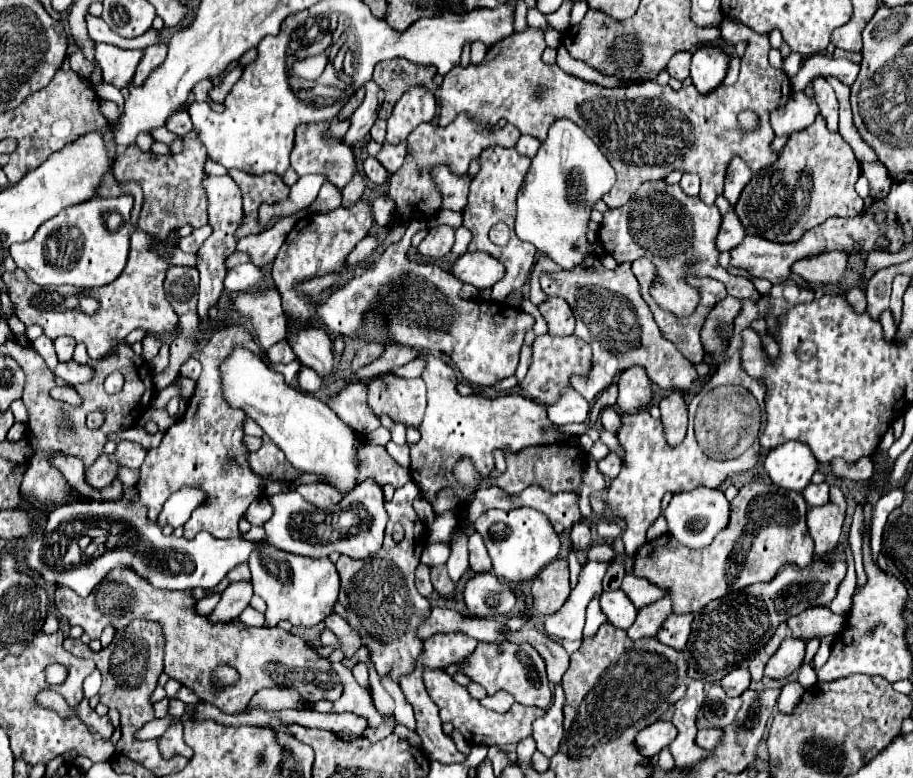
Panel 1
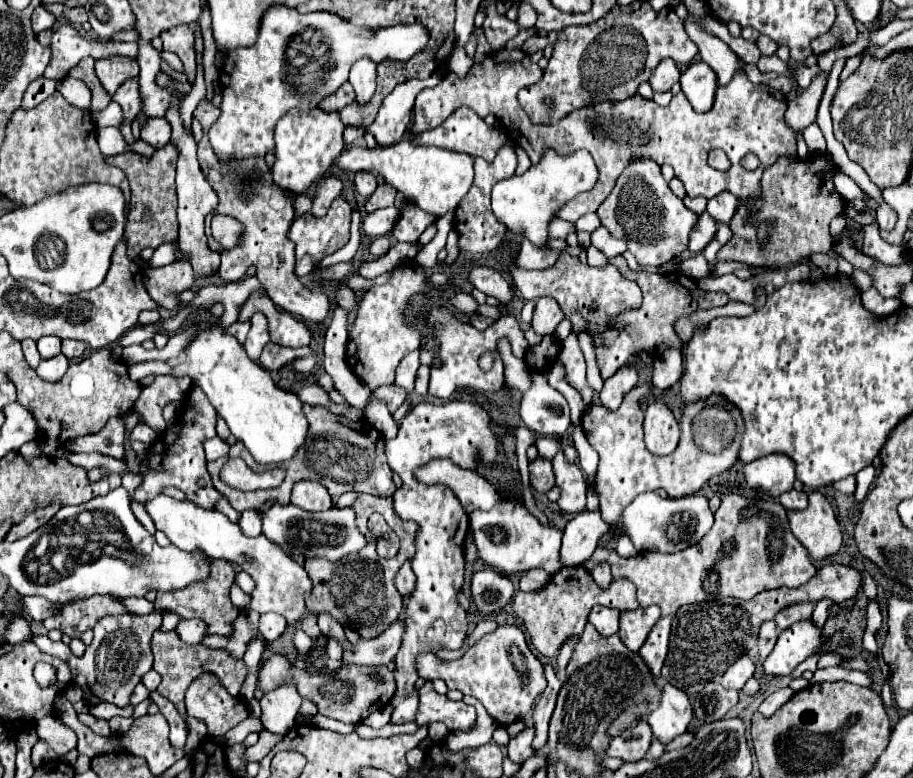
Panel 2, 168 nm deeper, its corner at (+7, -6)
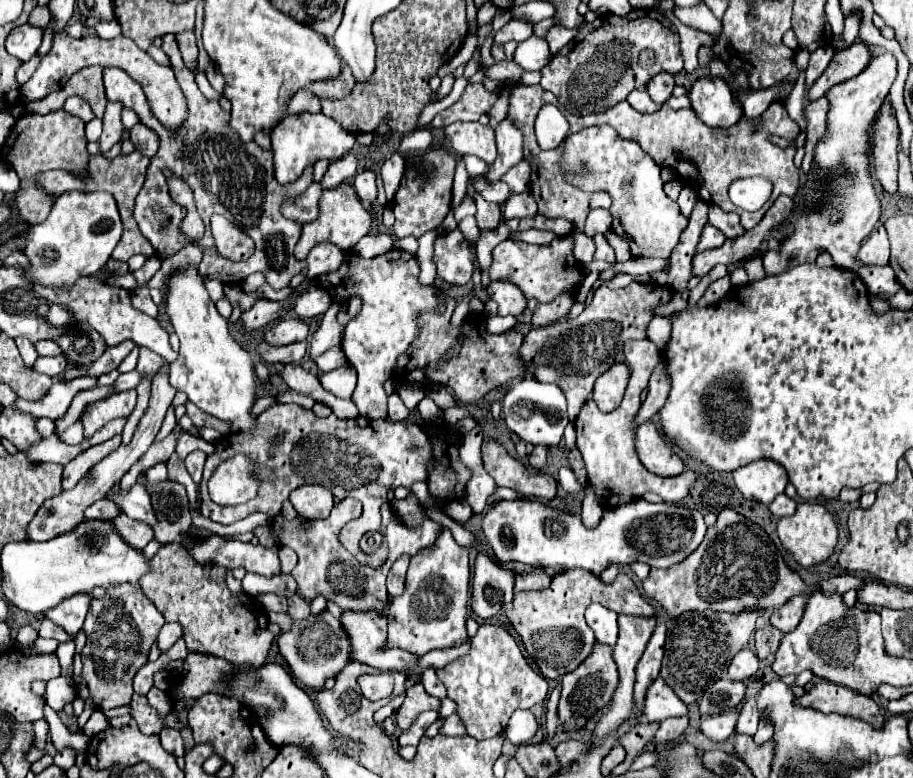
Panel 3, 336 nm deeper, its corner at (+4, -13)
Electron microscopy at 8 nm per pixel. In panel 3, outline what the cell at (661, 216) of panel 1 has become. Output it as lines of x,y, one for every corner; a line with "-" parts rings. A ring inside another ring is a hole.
597,126
591,132
579,132
571,134
565,140
565,158
561,160
561,166
565,166
565,176
567,182
573,182
579,188
585,190
605,190
609,192
613,204
611,204
611,214
613,214
613,226
611,230
623,236
629,246
631,254
635,258
669,258
679,244
681,230
687,228
689,220
681,214
677,202
673,202
665,192
663,192
663,180
659,176
661,168
653,162
649,154
641,150
635,142
621,140
617,138
615,130
611,126

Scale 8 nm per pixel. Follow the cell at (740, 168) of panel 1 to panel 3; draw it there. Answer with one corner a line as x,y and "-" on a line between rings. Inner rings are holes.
709,206
709,224
717,226
727,238
737,238
745,232
741,220
735,212
725,212
719,206

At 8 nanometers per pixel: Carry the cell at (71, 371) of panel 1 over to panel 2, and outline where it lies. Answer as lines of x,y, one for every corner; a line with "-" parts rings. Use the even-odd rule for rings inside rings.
60,353
54,359
42,359
40,365
36,367
36,373
46,381
58,381
68,367
70,367
70,361

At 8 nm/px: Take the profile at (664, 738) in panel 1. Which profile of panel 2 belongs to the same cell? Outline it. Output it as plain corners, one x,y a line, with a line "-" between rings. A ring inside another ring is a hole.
638,721
636,725
622,731
618,737
610,741
608,757
618,757
622,761
638,761
644,757
652,741
652,731
646,721

